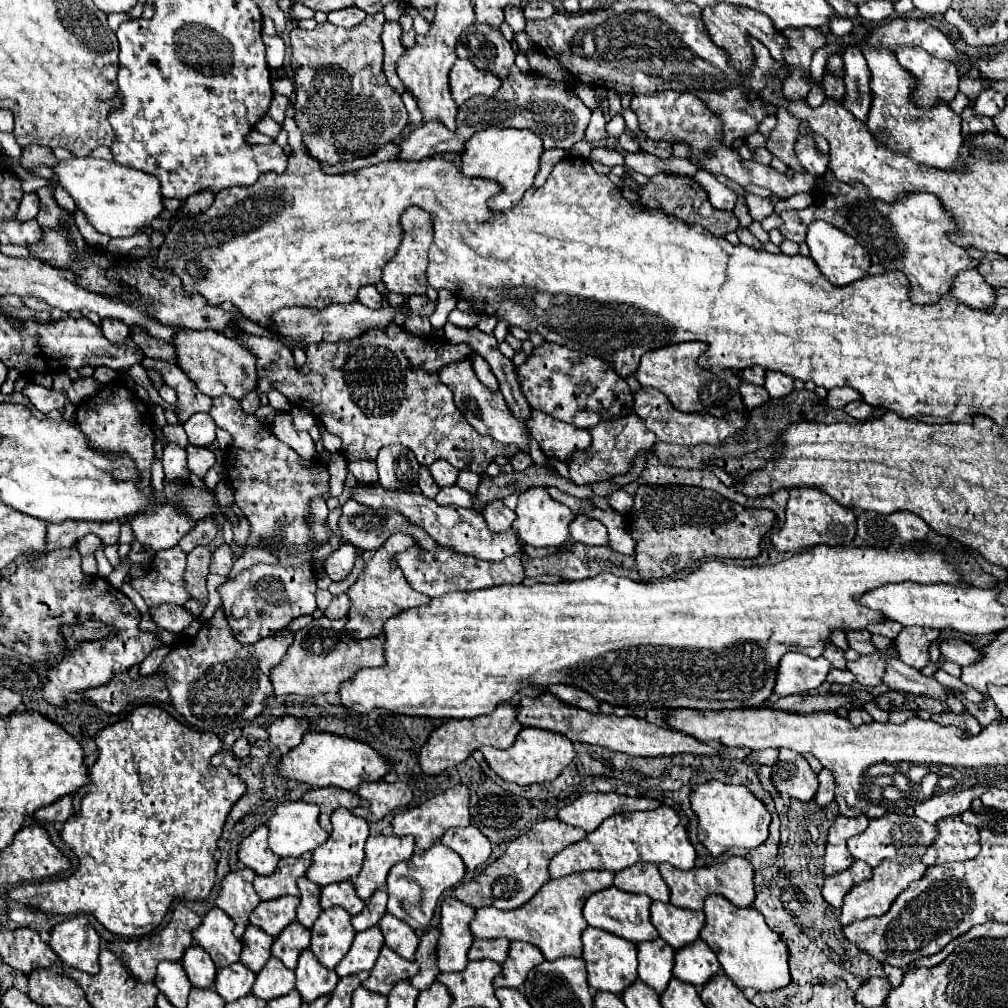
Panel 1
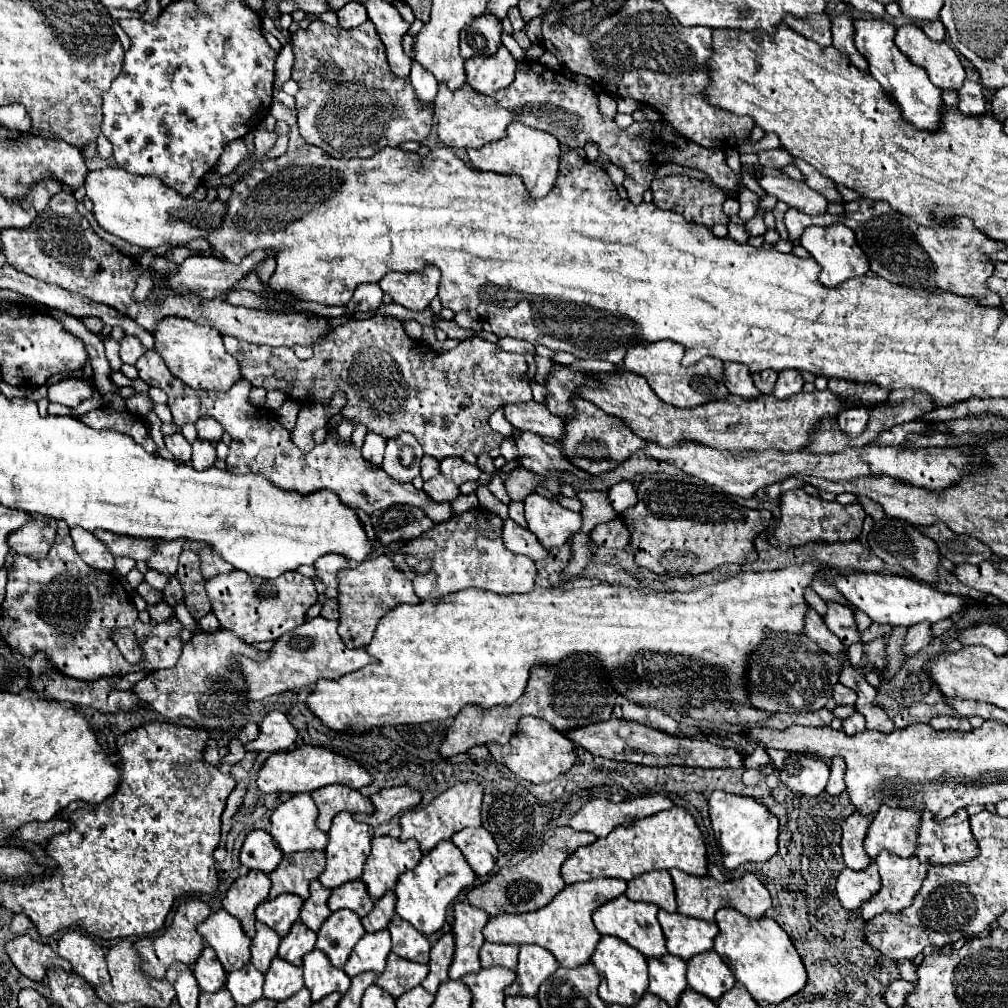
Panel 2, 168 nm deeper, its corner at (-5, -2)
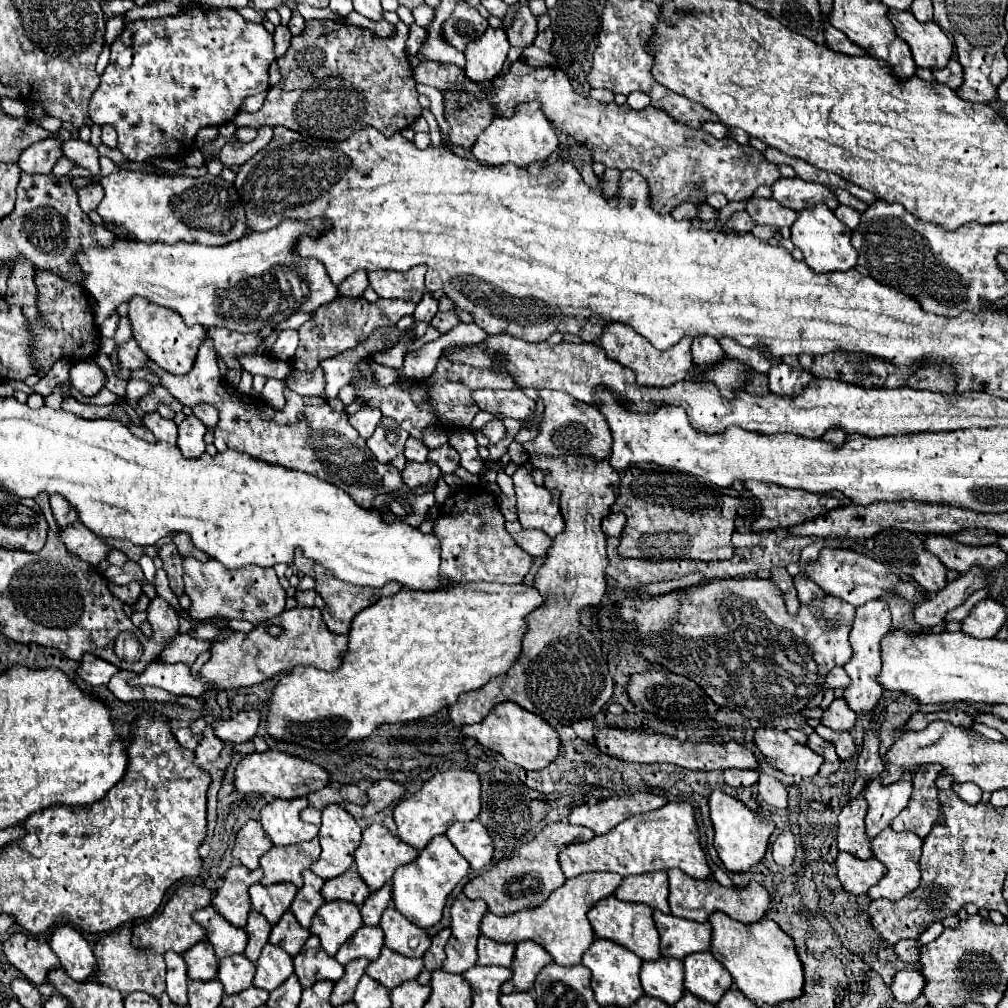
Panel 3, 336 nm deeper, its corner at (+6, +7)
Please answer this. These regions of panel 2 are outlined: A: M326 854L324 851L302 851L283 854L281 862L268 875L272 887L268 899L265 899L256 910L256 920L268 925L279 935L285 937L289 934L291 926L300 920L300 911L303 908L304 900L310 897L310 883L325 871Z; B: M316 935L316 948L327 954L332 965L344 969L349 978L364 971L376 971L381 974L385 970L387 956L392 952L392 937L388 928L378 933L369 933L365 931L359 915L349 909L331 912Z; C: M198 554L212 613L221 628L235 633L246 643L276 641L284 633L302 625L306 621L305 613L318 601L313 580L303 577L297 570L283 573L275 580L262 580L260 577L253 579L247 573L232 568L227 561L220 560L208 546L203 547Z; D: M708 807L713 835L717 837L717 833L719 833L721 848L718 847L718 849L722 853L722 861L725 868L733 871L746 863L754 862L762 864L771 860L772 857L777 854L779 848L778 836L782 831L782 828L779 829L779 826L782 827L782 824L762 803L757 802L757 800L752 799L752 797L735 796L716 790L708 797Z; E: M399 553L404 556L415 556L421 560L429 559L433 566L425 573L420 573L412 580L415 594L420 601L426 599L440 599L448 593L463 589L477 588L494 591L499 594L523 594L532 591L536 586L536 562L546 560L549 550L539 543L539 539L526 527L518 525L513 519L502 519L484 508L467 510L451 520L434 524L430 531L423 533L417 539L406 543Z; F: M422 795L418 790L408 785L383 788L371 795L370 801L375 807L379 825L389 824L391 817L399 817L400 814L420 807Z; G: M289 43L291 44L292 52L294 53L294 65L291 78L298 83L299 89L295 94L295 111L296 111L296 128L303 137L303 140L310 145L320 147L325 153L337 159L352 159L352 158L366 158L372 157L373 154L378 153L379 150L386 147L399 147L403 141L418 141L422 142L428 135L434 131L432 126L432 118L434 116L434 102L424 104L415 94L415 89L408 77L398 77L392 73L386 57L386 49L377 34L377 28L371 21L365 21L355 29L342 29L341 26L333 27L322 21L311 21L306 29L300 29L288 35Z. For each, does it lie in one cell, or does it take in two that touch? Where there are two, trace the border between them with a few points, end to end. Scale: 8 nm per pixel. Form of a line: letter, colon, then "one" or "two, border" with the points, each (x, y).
A: two, border (268, 899), (279, 894), (292, 893), (298, 895), (303, 900)
B: two, border (367, 932), (352, 947), (343, 967)
C: two, border (234, 570), (219, 573), (205, 580)
D: one
E: two, border (504, 521), (501, 529), (503, 543), (512, 552), (528, 556), (535, 562)
F: one
G: one

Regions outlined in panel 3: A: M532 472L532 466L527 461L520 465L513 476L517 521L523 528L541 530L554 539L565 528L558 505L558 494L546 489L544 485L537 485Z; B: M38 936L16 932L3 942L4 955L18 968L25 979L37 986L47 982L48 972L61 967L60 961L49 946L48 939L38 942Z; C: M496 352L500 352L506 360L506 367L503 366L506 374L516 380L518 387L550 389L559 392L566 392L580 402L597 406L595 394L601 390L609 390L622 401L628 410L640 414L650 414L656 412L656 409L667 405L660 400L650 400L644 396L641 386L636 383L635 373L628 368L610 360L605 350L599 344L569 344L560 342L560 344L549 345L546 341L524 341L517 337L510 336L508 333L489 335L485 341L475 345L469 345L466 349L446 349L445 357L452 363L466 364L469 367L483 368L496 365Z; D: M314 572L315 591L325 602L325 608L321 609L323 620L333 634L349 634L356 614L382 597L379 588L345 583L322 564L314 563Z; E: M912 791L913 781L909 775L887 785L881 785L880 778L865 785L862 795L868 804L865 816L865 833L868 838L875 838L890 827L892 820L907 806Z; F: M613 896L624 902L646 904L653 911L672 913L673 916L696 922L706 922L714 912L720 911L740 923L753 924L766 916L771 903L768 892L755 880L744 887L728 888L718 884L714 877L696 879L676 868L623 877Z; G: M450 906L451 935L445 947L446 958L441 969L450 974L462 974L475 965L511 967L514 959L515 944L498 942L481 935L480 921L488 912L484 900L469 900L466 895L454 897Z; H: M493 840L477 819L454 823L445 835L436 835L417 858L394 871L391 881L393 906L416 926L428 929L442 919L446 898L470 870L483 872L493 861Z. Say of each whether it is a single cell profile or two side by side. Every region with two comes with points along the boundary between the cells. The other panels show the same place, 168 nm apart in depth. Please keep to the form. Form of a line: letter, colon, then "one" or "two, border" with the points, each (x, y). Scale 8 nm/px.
A: one
B: one
C: one
D: one
E: one
F: two, border (667, 871), (667, 901), (671, 912)
G: two, border (481, 935), (476, 940), (477, 964)
H: two, border (445, 834), (458, 852), (471, 869)

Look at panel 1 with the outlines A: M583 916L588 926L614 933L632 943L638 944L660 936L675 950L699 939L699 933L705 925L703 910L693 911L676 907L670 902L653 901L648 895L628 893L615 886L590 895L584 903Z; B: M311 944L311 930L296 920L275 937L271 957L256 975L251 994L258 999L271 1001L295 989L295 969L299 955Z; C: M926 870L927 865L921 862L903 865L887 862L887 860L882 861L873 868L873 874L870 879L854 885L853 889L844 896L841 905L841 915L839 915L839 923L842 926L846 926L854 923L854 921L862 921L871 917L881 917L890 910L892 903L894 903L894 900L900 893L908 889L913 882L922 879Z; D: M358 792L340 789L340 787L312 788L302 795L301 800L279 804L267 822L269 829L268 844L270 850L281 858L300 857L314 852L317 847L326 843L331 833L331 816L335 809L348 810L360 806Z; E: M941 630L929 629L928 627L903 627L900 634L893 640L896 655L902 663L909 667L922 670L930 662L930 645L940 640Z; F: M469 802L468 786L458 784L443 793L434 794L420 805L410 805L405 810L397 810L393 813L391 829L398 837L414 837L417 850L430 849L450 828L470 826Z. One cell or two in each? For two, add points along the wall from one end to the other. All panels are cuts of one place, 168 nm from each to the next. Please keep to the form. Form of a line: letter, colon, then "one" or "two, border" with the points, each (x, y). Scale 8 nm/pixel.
A: two, border (653, 901), (648, 910), (650, 922), (658, 936)
B: two, border (271, 956), (276, 957), (284, 965), (294, 970)
C: one
D: two, border (301, 801), (313, 803), (319, 808), (318, 823), (328, 834)
E: one
F: one

